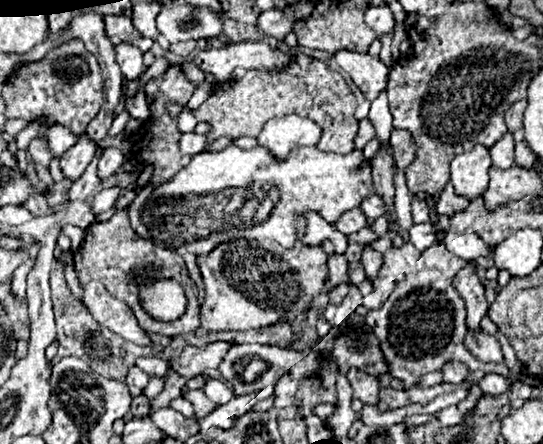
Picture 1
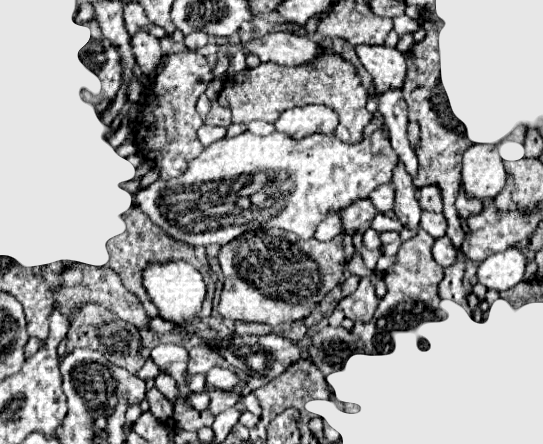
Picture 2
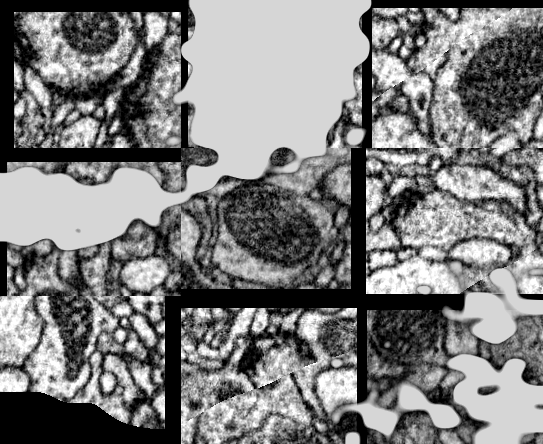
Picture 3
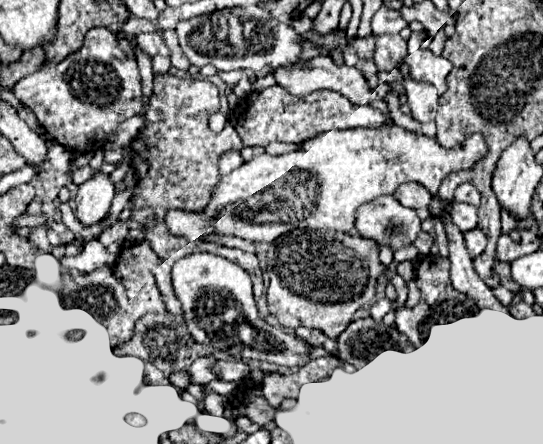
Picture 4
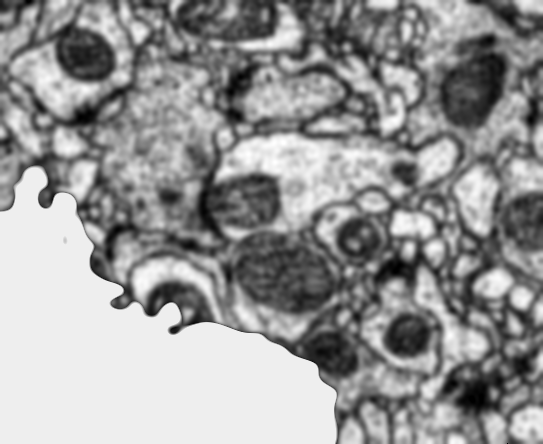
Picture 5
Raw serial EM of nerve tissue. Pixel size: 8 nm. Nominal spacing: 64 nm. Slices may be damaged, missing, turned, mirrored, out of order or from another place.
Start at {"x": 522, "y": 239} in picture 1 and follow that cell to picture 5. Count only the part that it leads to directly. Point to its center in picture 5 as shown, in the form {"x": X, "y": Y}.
{"x": 495, "y": 283}

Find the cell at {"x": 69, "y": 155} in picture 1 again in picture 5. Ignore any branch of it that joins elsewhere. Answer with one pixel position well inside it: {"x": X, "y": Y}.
{"x": 82, "y": 175}

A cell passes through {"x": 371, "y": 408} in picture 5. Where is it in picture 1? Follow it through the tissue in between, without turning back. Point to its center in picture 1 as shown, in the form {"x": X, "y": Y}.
{"x": 366, "y": 389}

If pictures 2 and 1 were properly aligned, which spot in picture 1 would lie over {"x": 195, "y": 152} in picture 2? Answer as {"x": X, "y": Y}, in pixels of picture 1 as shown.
{"x": 182, "y": 163}

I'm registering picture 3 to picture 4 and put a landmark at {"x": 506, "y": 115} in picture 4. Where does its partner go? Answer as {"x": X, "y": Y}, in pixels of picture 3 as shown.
{"x": 498, "y": 115}

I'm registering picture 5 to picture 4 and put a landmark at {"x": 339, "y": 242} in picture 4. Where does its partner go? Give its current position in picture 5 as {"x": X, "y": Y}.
{"x": 301, "y": 247}

